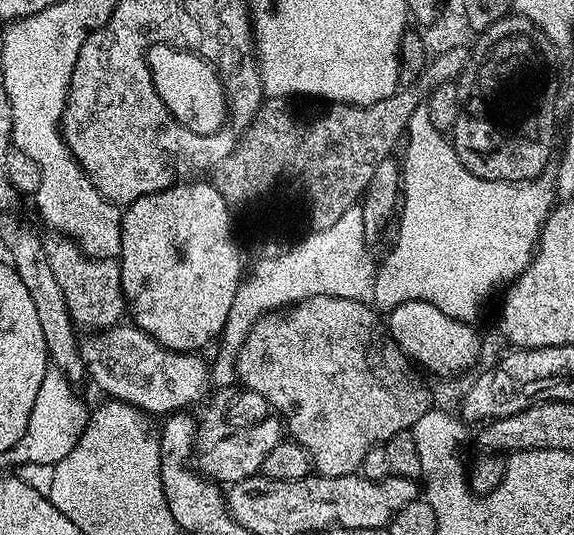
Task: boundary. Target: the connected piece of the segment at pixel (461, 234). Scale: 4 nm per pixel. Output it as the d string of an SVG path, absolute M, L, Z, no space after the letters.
M425 105L417 107L415 113L411 113L411 119L407 128L407 138L403 143L403 151L404 147L405 160L400 160L399 163L402 194L399 200L399 219L401 215L401 224L396 229L396 224L390 223L384 230L386 236L393 235L397 231L397 240L394 241L393 248L389 251L389 256L383 261L380 260L377 268L377 279L381 282L381 295L393 295L396 297L396 295L411 295L413 291L417 291L421 295L437 295L435 309L439 309L447 317L466 317L468 320L473 321L473 318L481 311L481 299L491 298L493 295L492 291L499 290L498 292L500 292L502 288L512 283L517 276L522 275L527 269L527 265L532 261L533 253L537 250L537 242L541 239L541 230L545 224L545 219L555 206L553 179L545 173L529 180L528 183L508 183L498 179L475 177L475 173L468 171L459 161L457 151L454 149L452 142L429 120L429 108Z

